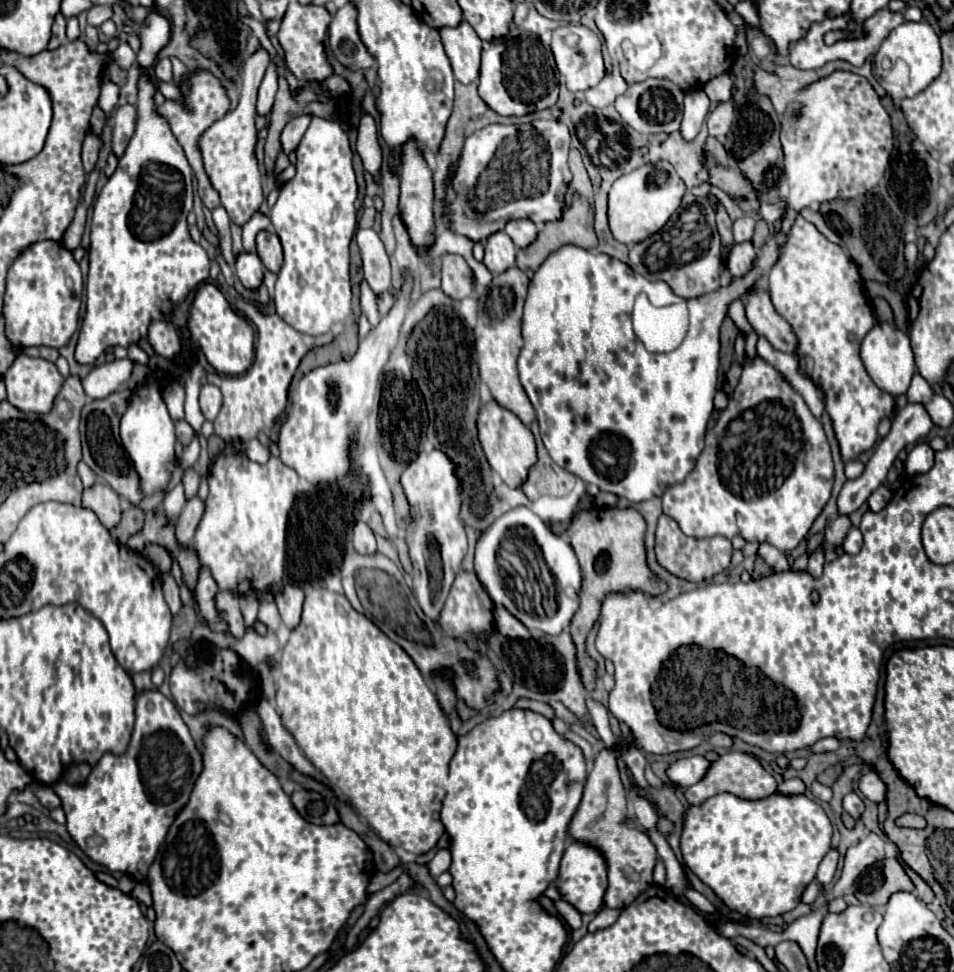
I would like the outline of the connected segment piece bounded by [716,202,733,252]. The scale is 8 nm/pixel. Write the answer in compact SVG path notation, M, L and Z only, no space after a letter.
M717 202L716 227L719 234L723 236L723 248L727 252L727 248L731 248L731 244L733 244L733 238L731 238L731 220L729 220L727 212L721 208L719 202Z

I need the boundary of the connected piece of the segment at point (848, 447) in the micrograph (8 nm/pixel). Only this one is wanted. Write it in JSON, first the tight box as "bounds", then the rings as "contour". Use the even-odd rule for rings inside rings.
{"bounds":[767,216,895,462],"contour":[[[797,216],[779,262],[767,276],[767,290],[777,314],[791,324],[797,336],[799,372],[823,392],[825,412],[831,416],[843,462],[857,460],[875,446],[879,422],[895,416],[895,398],[873,384],[861,360],[861,342],[877,320],[863,294],[857,264],[811,222]]]}

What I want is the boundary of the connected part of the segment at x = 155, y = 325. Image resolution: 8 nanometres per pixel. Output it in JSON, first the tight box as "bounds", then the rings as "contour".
{"bounds":[147,320,179,358],"contour":[[[153,320],[147,330],[147,340],[163,358],[173,358],[179,352],[179,338],[169,320]]]}

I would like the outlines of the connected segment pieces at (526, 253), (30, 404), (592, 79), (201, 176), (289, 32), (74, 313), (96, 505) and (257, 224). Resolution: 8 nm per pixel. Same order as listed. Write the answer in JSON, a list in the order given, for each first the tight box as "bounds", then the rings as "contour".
[{"bounds":[517,148,597,270],"contour":[[[571,148],[571,152],[569,152],[569,168],[573,172],[573,182],[571,182],[569,192],[567,192],[567,208],[563,212],[563,220],[543,224],[537,240],[531,246],[517,252],[517,268],[519,270],[537,270],[547,260],[547,256],[551,252],[559,250],[565,244],[573,244],[573,246],[579,246],[579,248],[585,248],[585,250],[597,248],[597,236],[593,232],[593,216],[595,216],[593,188],[591,188],[591,180],[589,180],[589,174],[585,170],[581,152],[577,148]]]},{"bounds":[3,356,63,412],"contour":[[[19,356],[3,376],[7,386],[7,400],[23,412],[49,412],[57,396],[63,376],[53,362],[43,358]]]},{"bounds":[551,24,605,92],"contour":[[[565,24],[565,26],[555,28],[553,40],[551,40],[551,50],[553,50],[553,56],[555,56],[557,70],[565,78],[565,86],[571,92],[587,90],[587,88],[595,86],[605,76],[605,66],[603,66],[603,58],[601,58],[601,40],[587,26]]]},{"bounds":[159,72,229,210],"contour":[[[199,72],[197,76],[191,78],[189,84],[191,84],[191,94],[187,96],[187,100],[189,100],[189,104],[191,104],[191,112],[183,110],[183,106],[179,106],[179,104],[167,100],[163,106],[159,106],[159,114],[169,120],[171,130],[173,130],[175,138],[179,140],[179,144],[183,146],[183,150],[185,150],[185,154],[187,154],[187,160],[189,160],[189,164],[191,164],[191,168],[193,168],[193,172],[195,172],[195,176],[197,176],[197,182],[199,182],[199,196],[201,196],[203,204],[205,204],[209,210],[213,210],[215,206],[219,206],[219,192],[211,186],[211,182],[209,182],[209,178],[207,178],[207,174],[205,174],[203,156],[201,156],[201,150],[199,150],[199,138],[201,138],[201,134],[203,134],[215,120],[219,120],[219,118],[223,118],[223,116],[227,114],[227,110],[229,110],[229,98],[225,96],[221,84],[219,84],[209,72]]]},{"bounds":[277,2,335,84],"contour":[[[291,2],[283,22],[281,22],[281,32],[277,36],[277,42],[283,50],[283,60],[287,64],[287,70],[297,78],[299,84],[305,82],[325,82],[327,78],[335,76],[333,68],[333,54],[327,44],[327,30],[331,24],[331,14],[327,12],[325,6],[315,6],[315,4],[299,4]]]},{"bounds":[3,240,83,348],"contour":[[[41,240],[27,248],[7,272],[3,300],[5,336],[13,346],[63,348],[79,328],[83,274],[73,254],[55,240]]]},{"bounds":[81,482,123,530],"contour":[[[97,482],[93,488],[83,490],[83,504],[81,506],[91,508],[99,516],[101,524],[109,530],[119,524],[121,512],[123,512],[119,494],[103,482]]]},{"bounds":[243,210,271,252],"contour":[[[259,210],[249,218],[249,222],[243,226],[243,246],[245,246],[247,252],[253,252],[253,250],[255,250],[255,234],[257,234],[259,230],[269,228],[269,226],[271,226],[269,216],[265,216],[265,214],[259,212]]]}]

